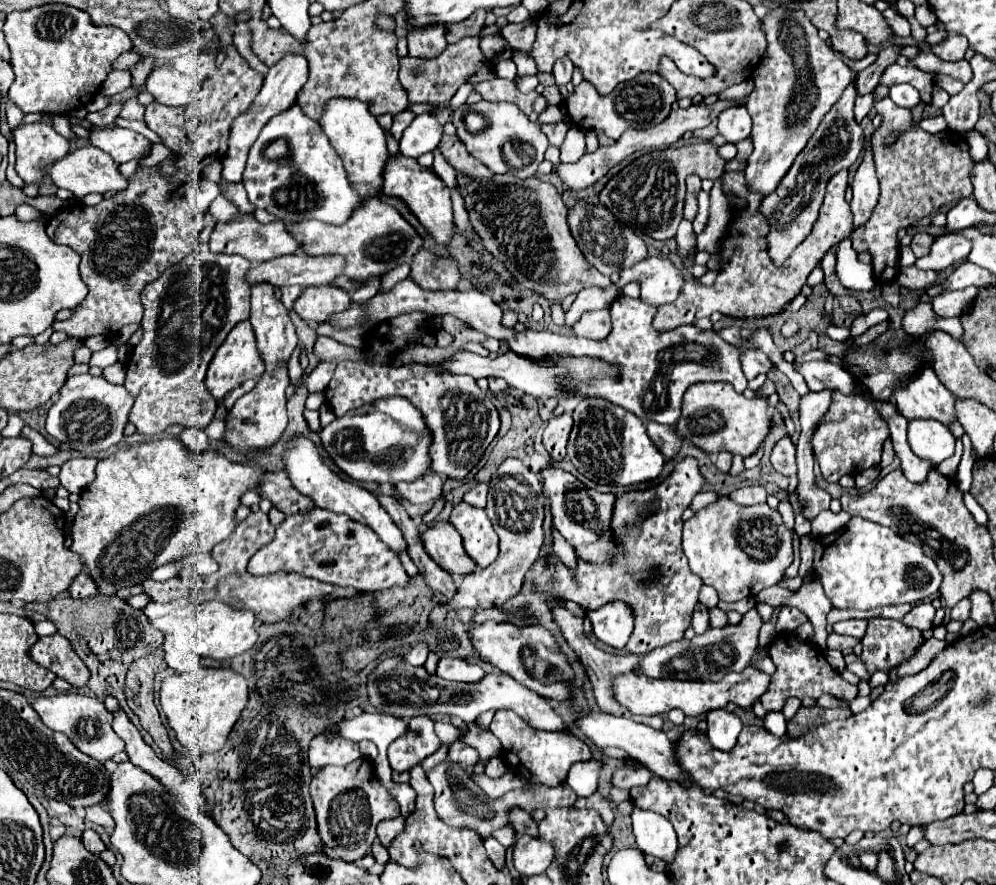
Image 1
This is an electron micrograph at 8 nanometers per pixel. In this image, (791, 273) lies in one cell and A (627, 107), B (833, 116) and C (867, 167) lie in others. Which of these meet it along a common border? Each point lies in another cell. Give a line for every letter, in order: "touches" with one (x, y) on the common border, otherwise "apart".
A: apart
B: touches (807, 235)
C: touches (851, 214)

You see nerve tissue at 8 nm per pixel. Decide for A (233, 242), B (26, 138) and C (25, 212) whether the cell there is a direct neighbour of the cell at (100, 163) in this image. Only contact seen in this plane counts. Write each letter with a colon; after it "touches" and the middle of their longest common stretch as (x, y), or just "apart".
A: apart
B: touches (53, 160)
C: apart

